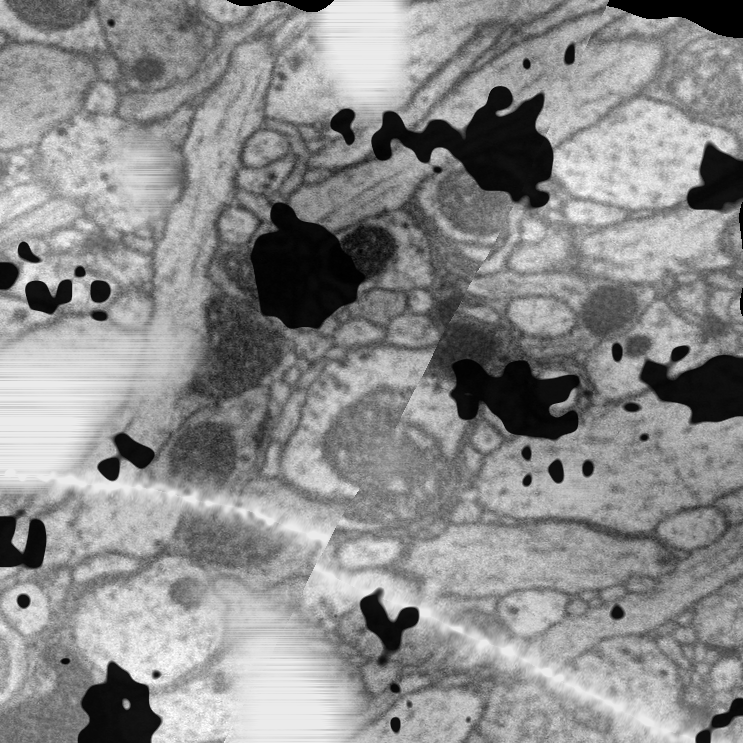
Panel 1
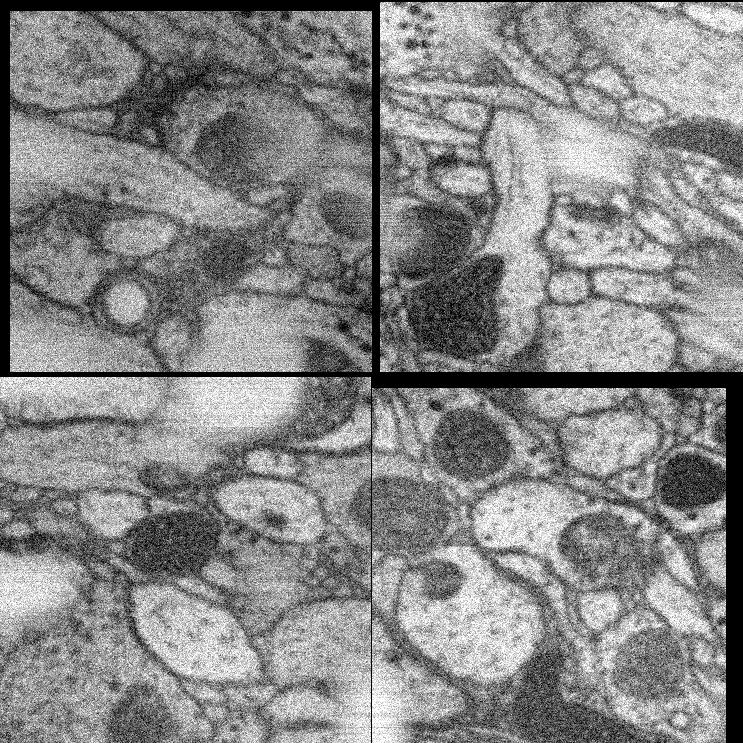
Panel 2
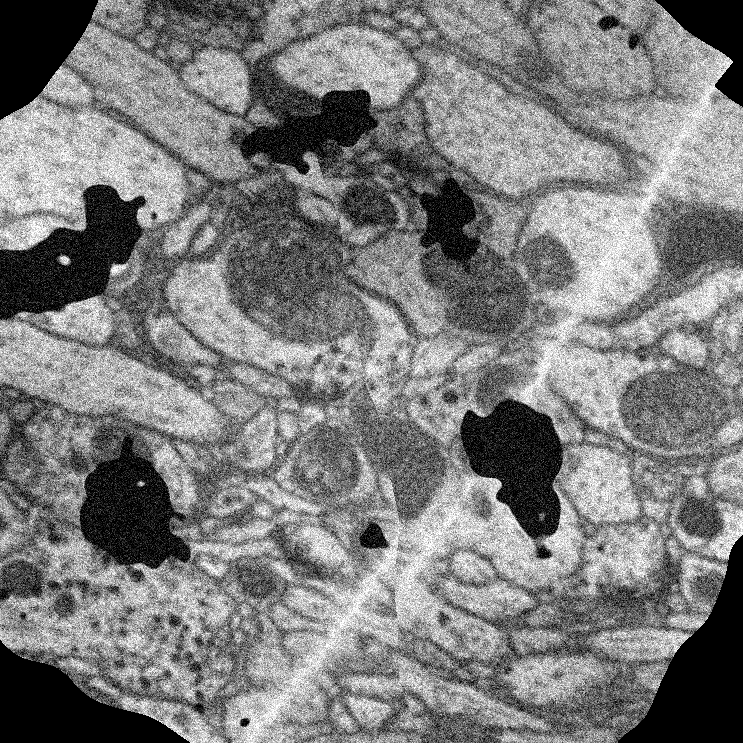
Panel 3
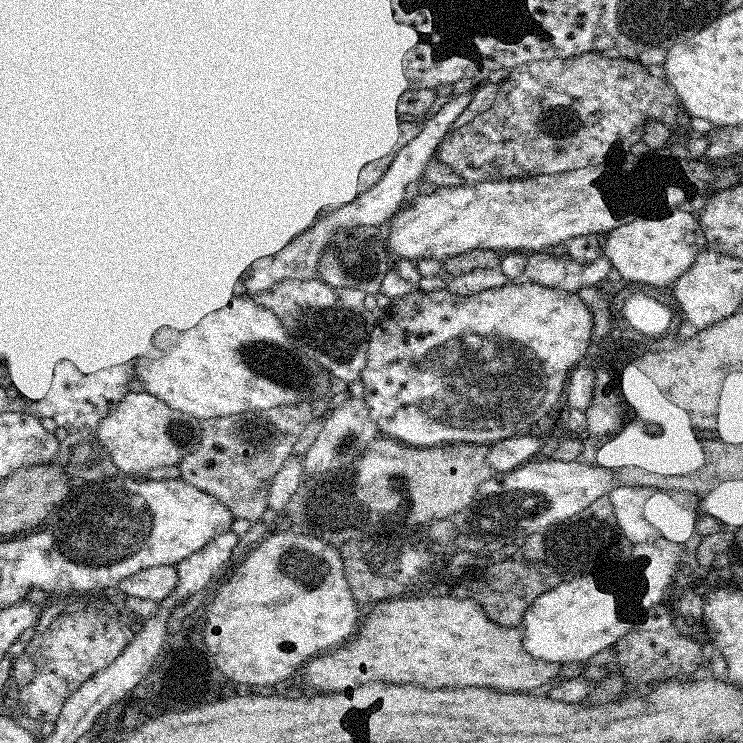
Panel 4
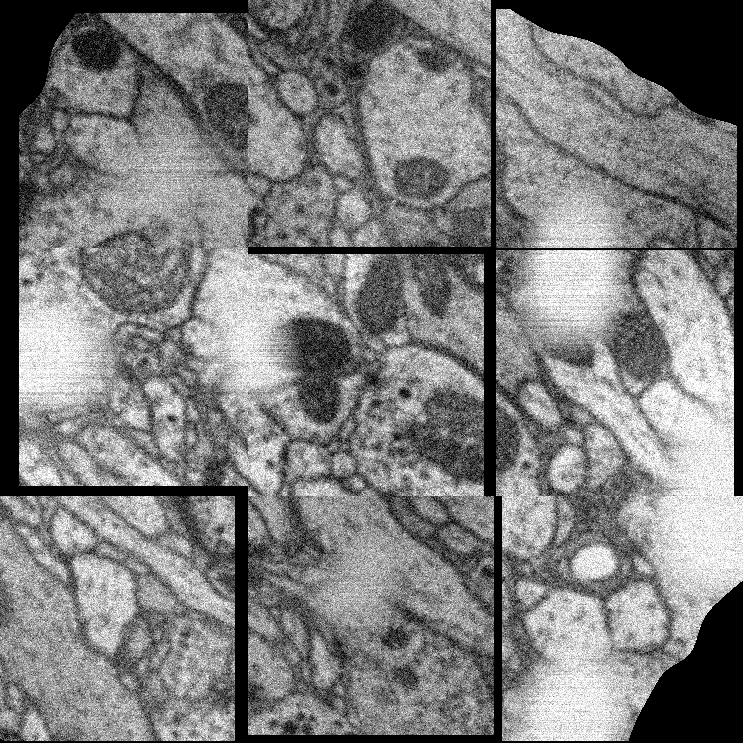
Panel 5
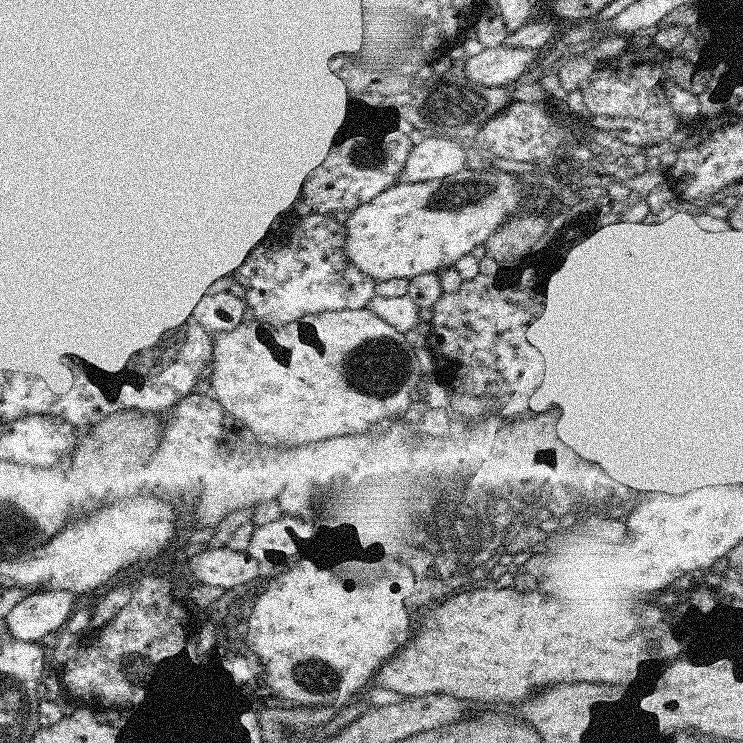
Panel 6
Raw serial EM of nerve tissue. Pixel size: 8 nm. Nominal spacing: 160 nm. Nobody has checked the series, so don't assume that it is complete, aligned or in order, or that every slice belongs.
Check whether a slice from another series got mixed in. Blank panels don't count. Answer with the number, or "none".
none

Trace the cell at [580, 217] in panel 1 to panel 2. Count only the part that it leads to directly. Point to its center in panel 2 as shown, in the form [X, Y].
[93, 120]

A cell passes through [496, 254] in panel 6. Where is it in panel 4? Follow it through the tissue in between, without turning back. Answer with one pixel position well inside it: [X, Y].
[458, 265]

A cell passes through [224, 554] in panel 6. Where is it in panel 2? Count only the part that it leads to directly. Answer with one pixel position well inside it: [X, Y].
[599, 609]

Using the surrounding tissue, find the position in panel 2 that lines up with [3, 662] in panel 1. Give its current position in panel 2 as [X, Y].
[630, 662]

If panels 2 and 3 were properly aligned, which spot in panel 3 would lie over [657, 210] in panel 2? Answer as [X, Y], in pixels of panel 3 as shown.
[505, 691]

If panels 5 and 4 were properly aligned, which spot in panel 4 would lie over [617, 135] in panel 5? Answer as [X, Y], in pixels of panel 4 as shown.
[463, 715]

